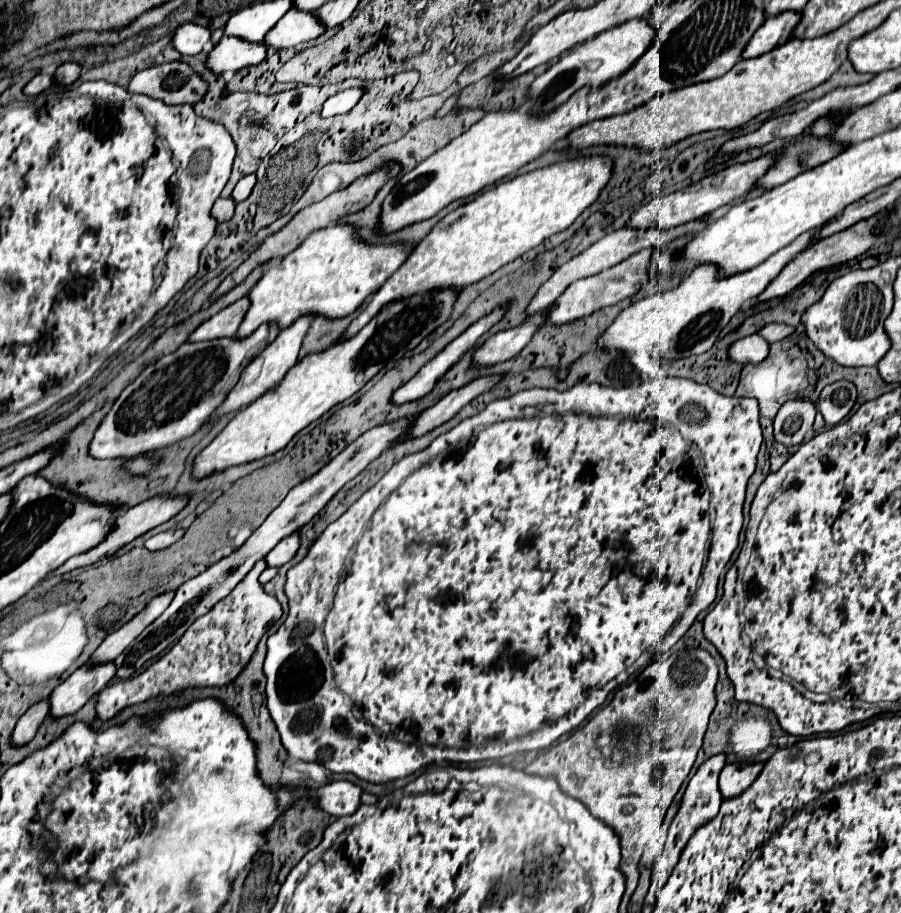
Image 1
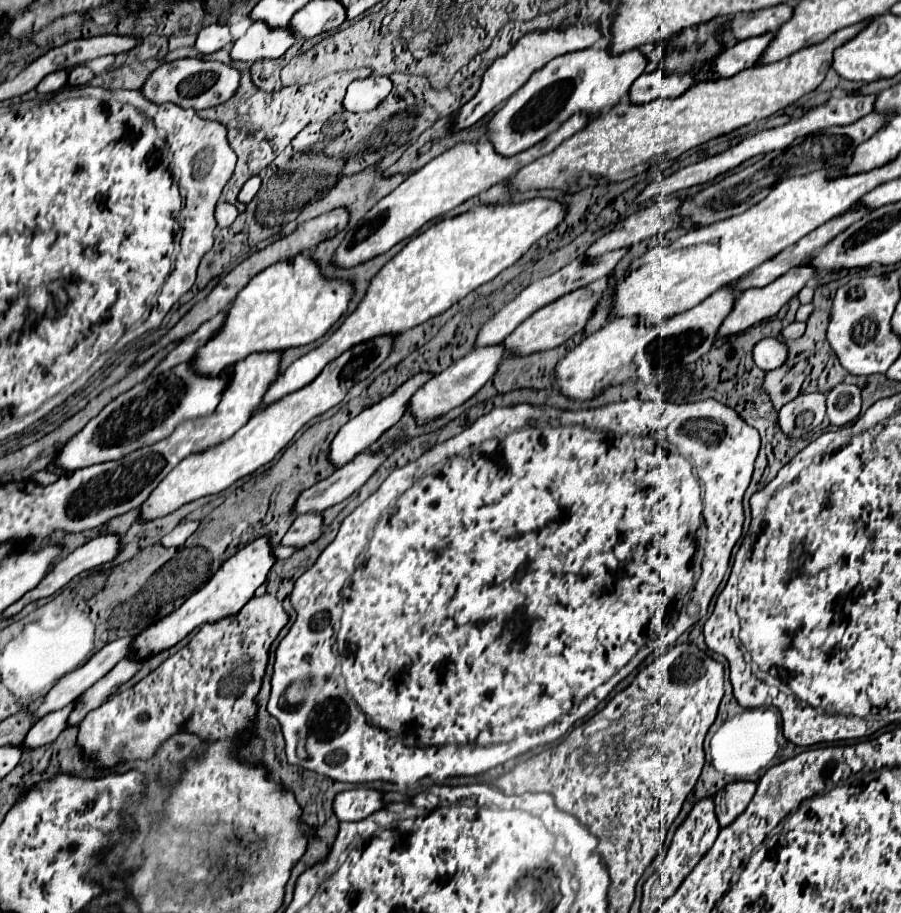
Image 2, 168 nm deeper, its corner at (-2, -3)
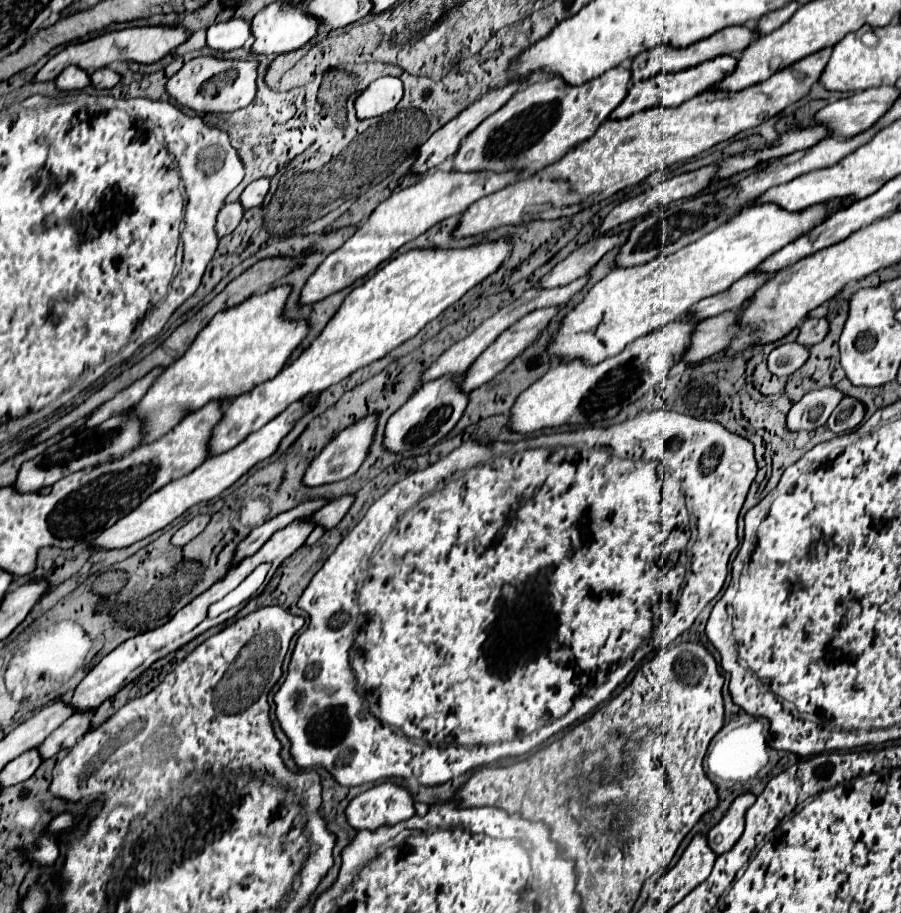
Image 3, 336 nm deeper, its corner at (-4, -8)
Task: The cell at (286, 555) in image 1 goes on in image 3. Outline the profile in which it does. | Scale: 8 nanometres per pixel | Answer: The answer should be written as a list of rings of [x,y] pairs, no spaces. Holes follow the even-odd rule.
[[[345,494],[345,496],[341,496],[341,498],[337,498],[337,500],[331,500],[331,502],[327,502],[321,510],[317,510],[315,512],[315,516],[313,516],[313,520],[315,520],[315,524],[317,526],[323,526],[323,528],[335,528],[339,522],[341,522],[341,518],[347,514],[347,510],[351,508],[351,504],[353,504],[353,500],[355,500],[355,496],[351,494]]]

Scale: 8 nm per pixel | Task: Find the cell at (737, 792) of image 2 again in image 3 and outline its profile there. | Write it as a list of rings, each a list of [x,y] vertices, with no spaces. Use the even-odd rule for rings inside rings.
[[[741,794],[733,800],[731,808],[727,810],[727,814],[723,816],[723,820],[711,828],[711,832],[707,834],[707,844],[709,848],[713,848],[715,856],[721,856],[725,852],[729,852],[729,848],[733,848],[733,844],[741,838],[743,834],[743,826],[745,826],[745,812],[755,804],[755,796],[753,794]]]

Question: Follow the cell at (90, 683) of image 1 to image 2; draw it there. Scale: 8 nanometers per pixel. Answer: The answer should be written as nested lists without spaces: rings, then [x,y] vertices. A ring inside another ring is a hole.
[[[69,703],[67,707],[63,707],[63,711],[51,711],[51,715],[37,719],[35,725],[31,727],[31,731],[27,733],[23,745],[39,747],[39,745],[47,745],[47,743],[55,741],[57,735],[67,727],[67,715],[71,715],[73,709],[75,709],[75,703]]]

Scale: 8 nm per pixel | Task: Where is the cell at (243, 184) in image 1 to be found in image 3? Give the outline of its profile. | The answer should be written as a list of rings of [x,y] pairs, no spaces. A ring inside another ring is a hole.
[[[259,178],[259,180],[251,182],[251,184],[243,190],[239,202],[243,204],[245,210],[255,208],[255,206],[259,206],[259,204],[265,200],[267,190],[269,190],[269,180],[267,180],[267,178]]]

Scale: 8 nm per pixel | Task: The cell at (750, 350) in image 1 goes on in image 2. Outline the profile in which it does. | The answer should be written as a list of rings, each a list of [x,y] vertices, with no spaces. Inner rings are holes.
[[[761,339],[753,347],[753,361],[763,371],[781,367],[785,359],[787,359],[787,347],[779,339]]]

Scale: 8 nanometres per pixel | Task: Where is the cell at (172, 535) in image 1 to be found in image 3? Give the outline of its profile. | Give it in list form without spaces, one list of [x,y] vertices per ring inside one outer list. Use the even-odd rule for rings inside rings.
[[[199,514],[199,516],[195,516],[193,520],[189,520],[185,526],[181,526],[181,528],[173,534],[171,544],[173,544],[173,546],[185,546],[189,540],[193,540],[197,534],[201,534],[207,524],[209,524],[209,514]]]

